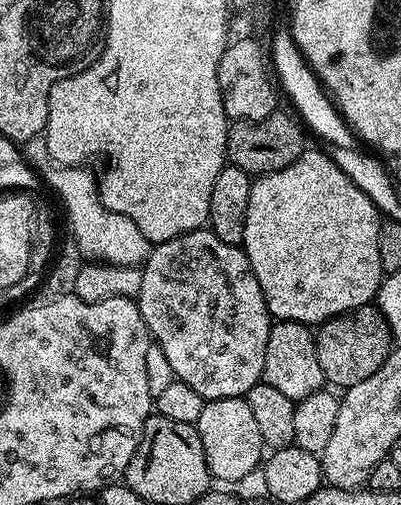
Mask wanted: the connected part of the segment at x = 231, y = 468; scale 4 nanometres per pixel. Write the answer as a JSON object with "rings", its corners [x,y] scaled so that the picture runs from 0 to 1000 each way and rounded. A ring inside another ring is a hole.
{"rings":[[[576,786],[511,794],[504,822],[494,822],[486,846],[494,869],[504,869],[514,925],[536,950],[541,945],[549,952],[608,952],[636,929],[641,935],[651,927],[663,883],[653,869],[653,853],[643,853],[633,814],[623,814],[616,790]]]}

